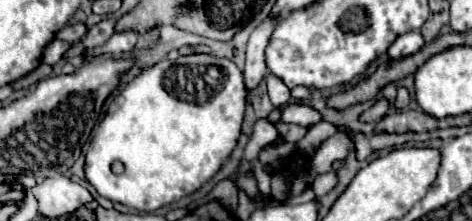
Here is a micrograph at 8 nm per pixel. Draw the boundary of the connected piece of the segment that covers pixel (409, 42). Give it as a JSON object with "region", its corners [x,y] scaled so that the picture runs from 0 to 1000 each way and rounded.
{"region":[[[864,140],[856,158],[847,158],[822,222],[822,258],[826,267],[852,267],[864,249],[877,249],[881,231],[890,231],[890,213],[898,204],[898,176],[890,158],[890,140]]]}

